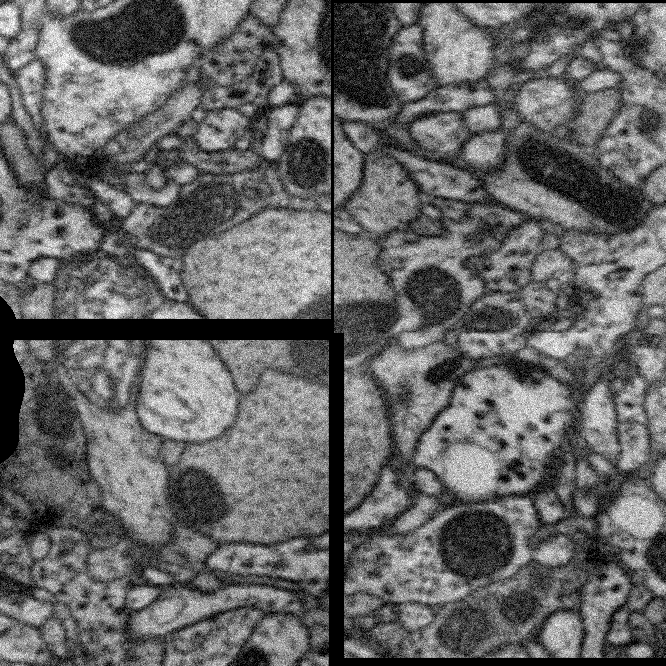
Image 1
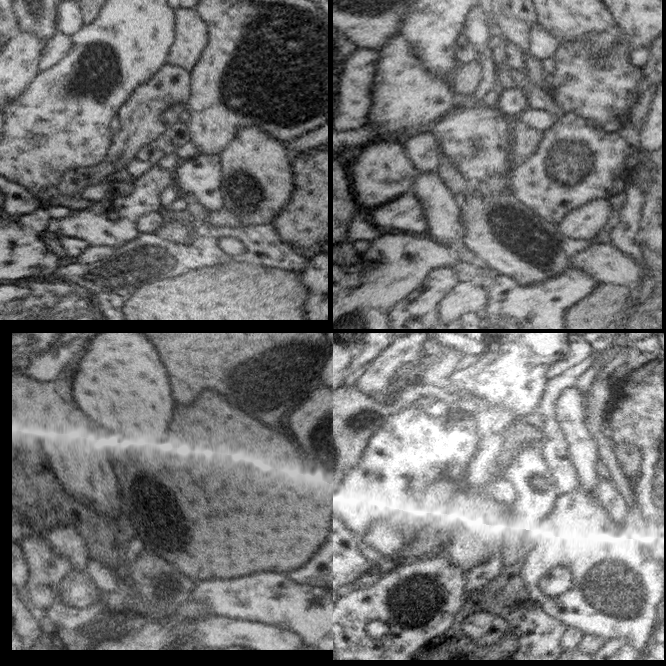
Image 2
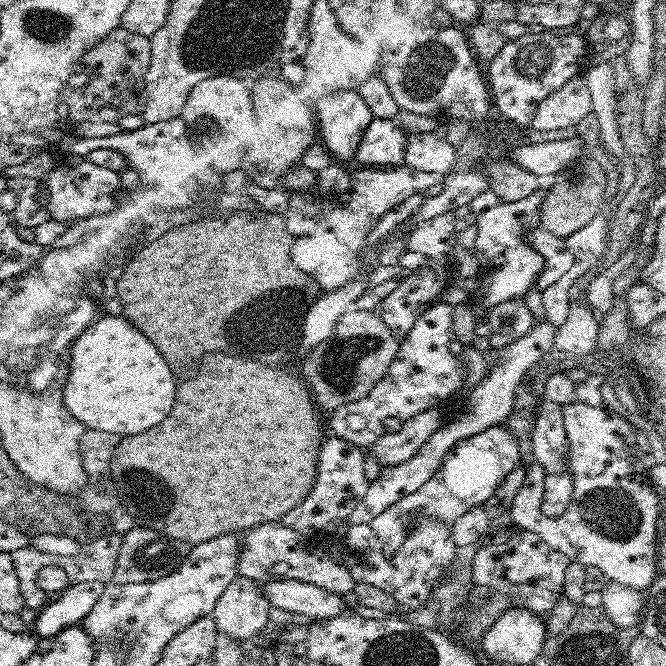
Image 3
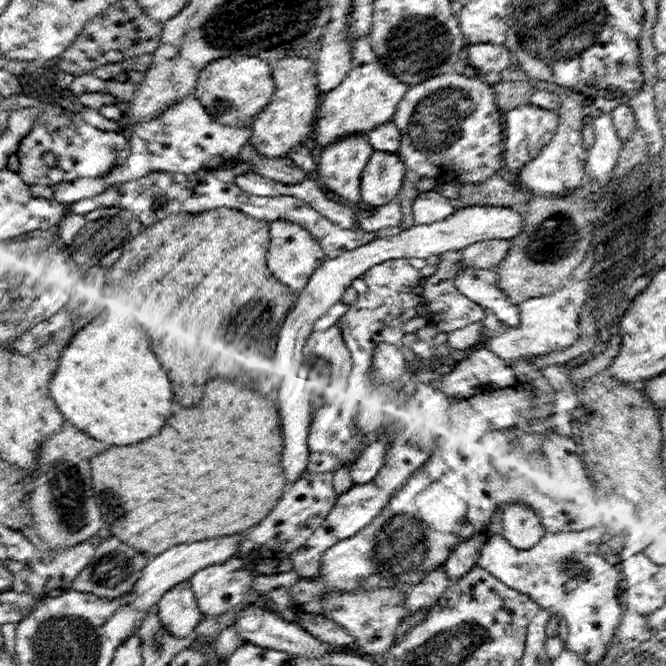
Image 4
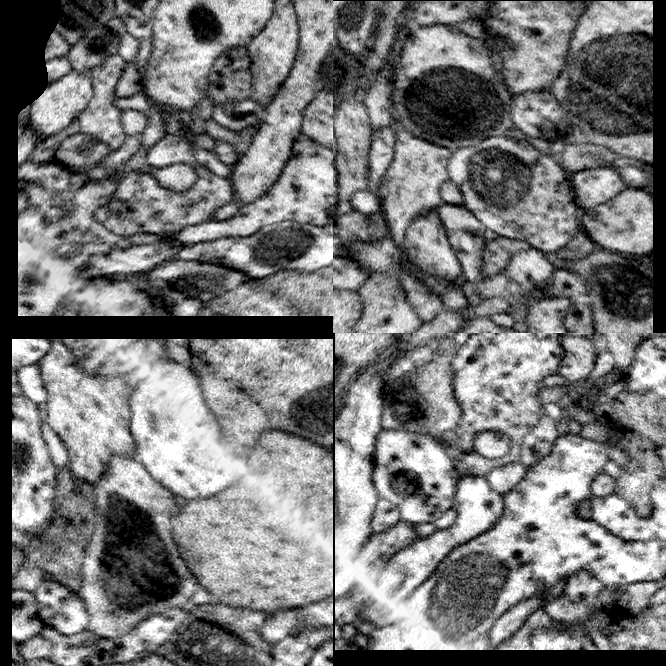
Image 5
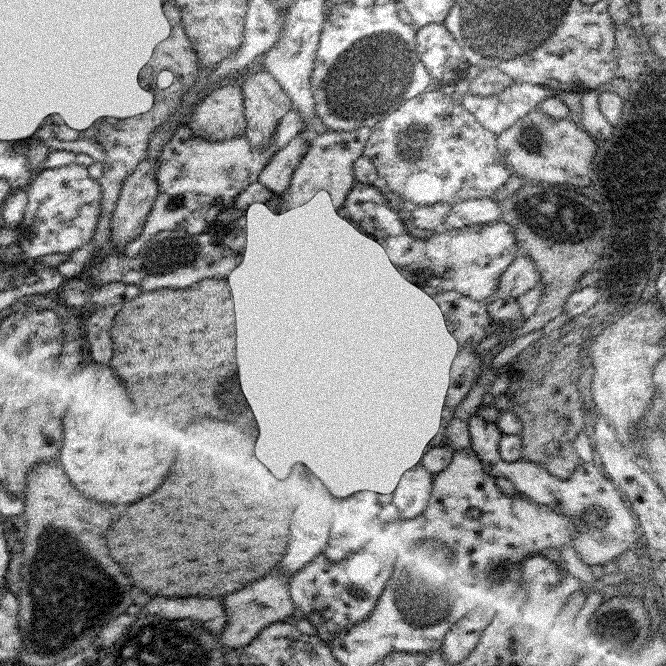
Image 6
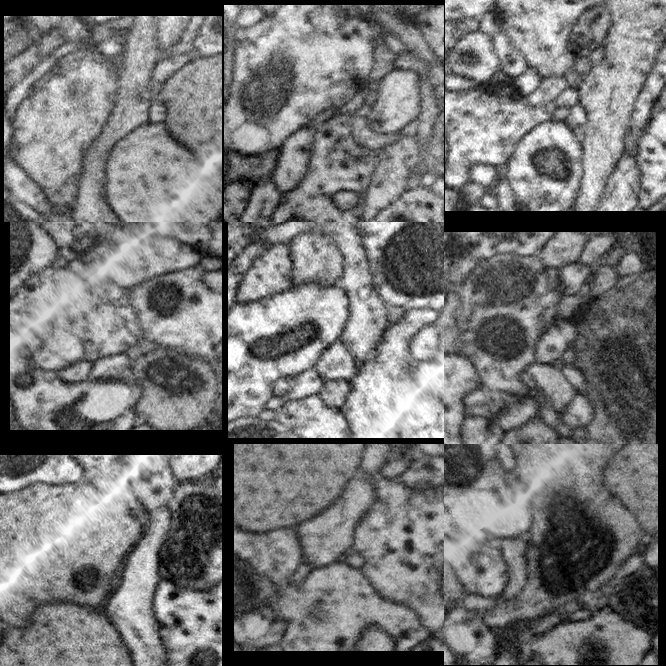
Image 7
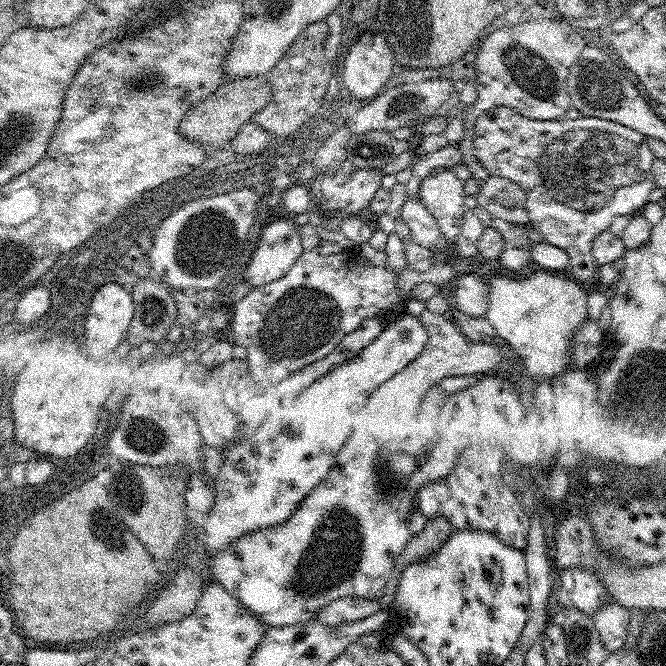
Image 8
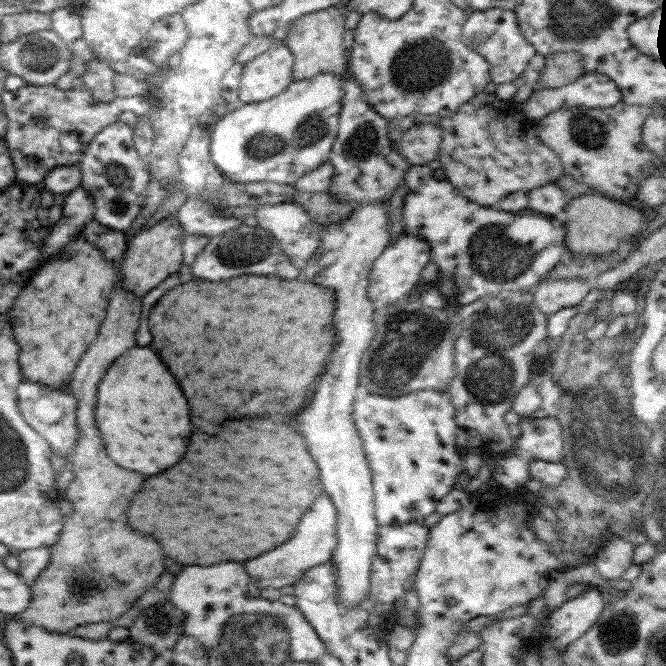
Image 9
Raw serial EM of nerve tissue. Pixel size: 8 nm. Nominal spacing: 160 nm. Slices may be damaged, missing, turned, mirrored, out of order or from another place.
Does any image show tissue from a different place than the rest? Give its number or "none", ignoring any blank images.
8

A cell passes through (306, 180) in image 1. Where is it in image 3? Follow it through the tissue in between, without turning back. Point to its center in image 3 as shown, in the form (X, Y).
(219, 114)

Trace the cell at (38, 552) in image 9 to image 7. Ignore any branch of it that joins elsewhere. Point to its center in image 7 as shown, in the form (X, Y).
(514, 549)

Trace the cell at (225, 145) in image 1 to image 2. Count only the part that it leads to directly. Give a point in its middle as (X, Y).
(110, 223)

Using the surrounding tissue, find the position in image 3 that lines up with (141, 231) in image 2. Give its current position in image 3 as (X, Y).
(104, 209)

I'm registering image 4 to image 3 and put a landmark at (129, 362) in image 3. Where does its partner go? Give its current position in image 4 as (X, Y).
(127, 369)

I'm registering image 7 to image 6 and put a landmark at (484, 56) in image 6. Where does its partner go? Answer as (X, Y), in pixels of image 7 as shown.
(115, 234)

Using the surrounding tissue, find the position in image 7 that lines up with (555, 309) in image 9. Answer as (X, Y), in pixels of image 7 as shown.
(560, 269)

